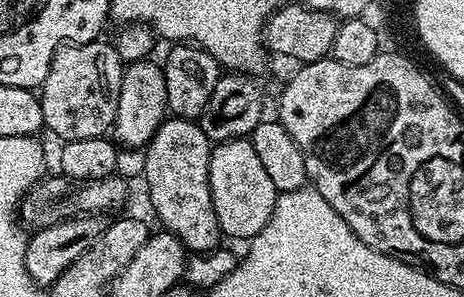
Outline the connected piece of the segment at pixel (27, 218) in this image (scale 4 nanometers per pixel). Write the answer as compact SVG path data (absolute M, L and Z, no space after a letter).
M61 173L56 174L38 178L34 187L21 196L19 219L22 224L33 223L34 228L50 227L62 223L64 219L73 219L76 215L106 213L105 211L119 206L125 199L125 183L117 179L116 174L102 179L79 180L70 179Z

